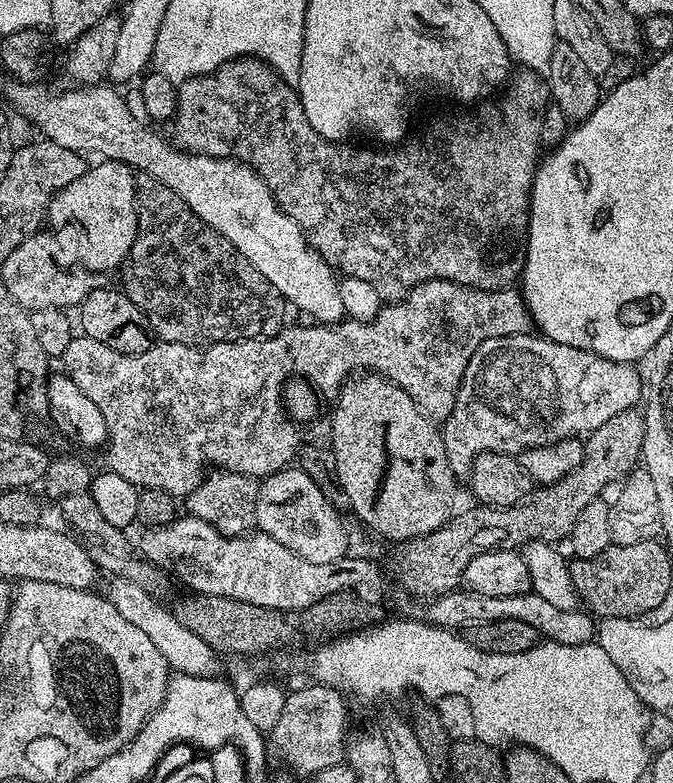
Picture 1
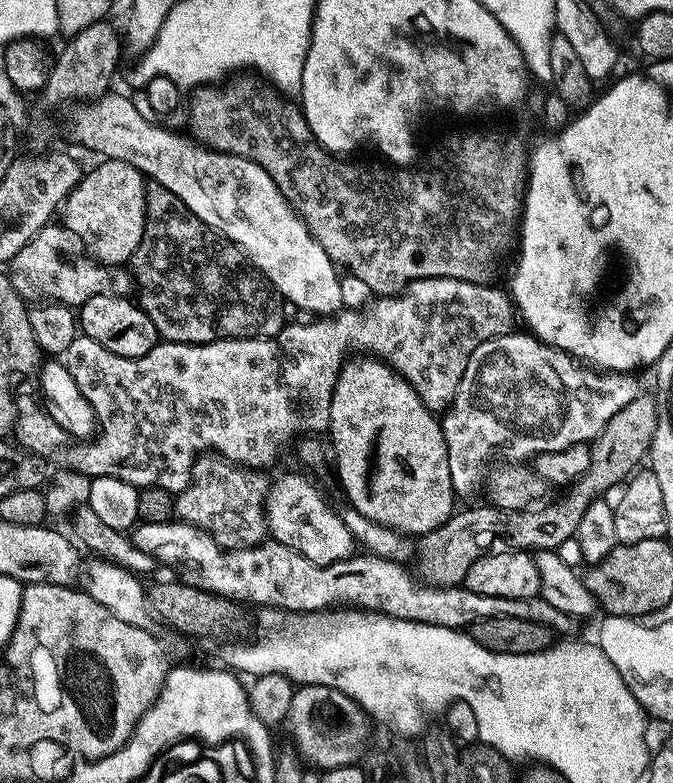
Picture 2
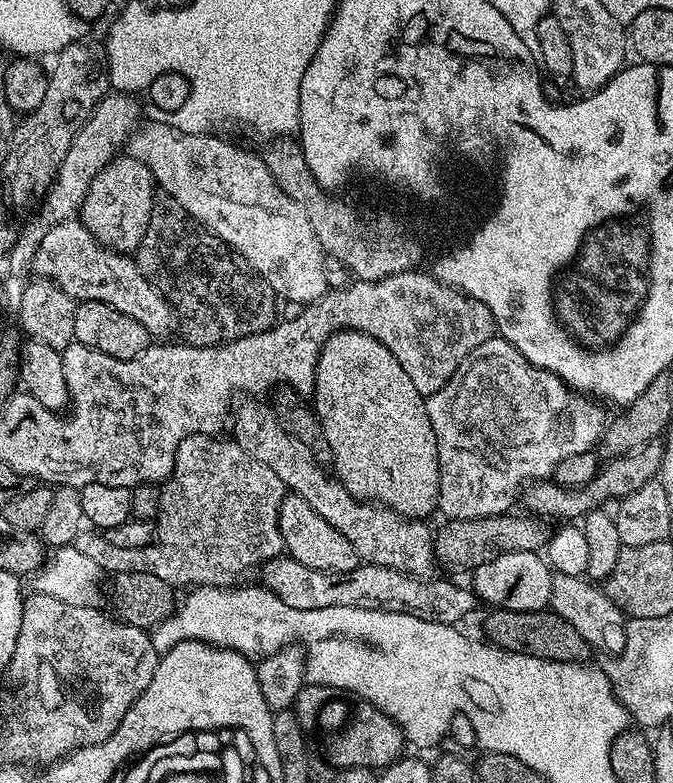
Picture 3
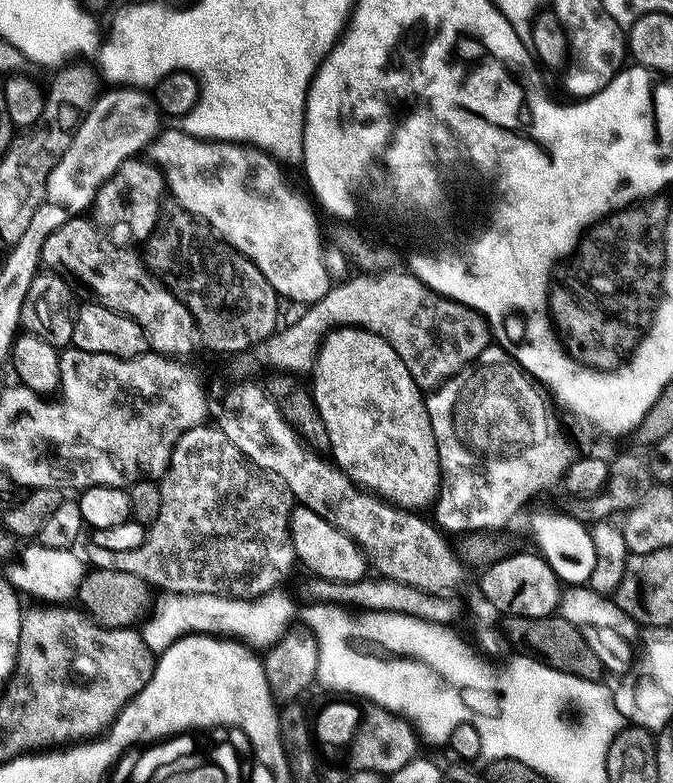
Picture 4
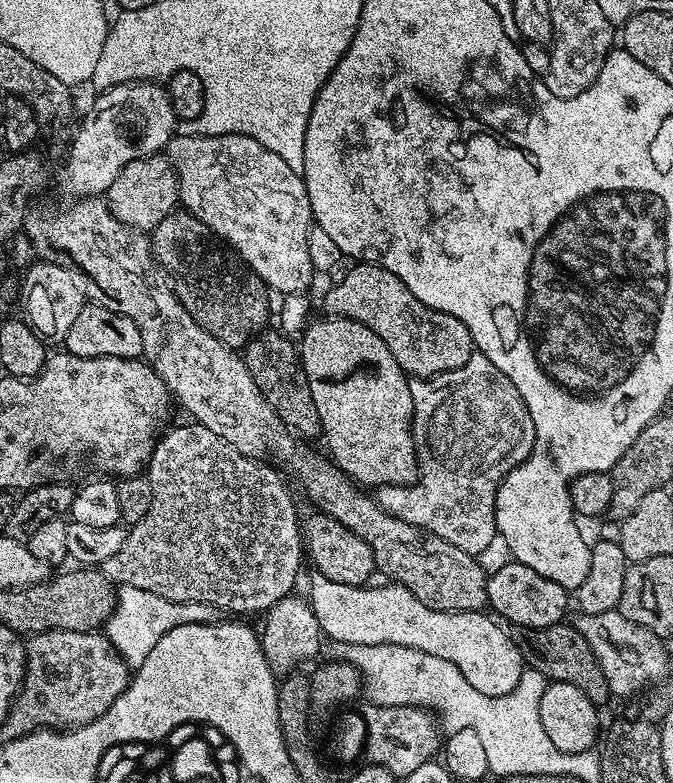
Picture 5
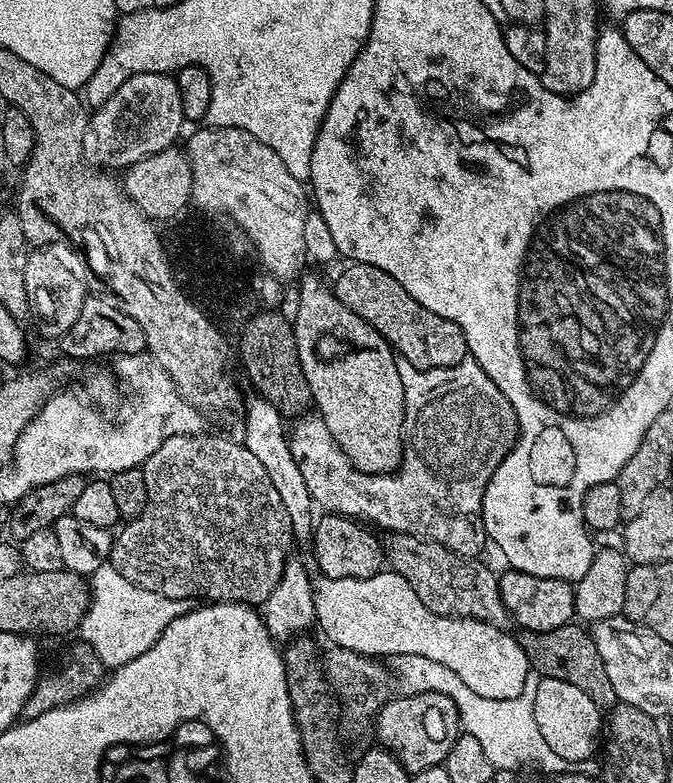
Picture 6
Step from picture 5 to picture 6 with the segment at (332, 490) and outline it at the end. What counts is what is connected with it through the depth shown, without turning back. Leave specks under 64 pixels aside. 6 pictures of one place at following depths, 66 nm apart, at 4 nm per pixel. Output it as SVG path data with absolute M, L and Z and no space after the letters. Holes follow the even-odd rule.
M398 532L387 539L387 567L410 582L414 594L422 598L422 606L434 614L470 618L493 624L495 628L504 628L509 623L510 617L502 602L497 573L492 573L483 564L483 559L460 556L438 542L415 534L408 536Z

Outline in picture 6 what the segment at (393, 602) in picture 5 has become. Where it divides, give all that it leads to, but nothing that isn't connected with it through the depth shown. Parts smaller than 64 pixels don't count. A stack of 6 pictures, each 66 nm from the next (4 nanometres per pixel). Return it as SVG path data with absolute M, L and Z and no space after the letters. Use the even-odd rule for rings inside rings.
M381 570L370 578L330 578L316 574L311 579L316 611L315 623L324 631L329 645L375 658L386 658L384 656L430 658L430 662L439 662L440 665L446 666L446 670L454 670L454 674L462 678L462 682L466 682L466 686L470 686L474 694L491 700L518 698L531 677L529 659L526 658L515 635L511 636L508 630L495 628L493 624L486 622L434 614L426 606L422 606L422 598L414 594L410 582L406 582L406 578L402 578L397 572Z

